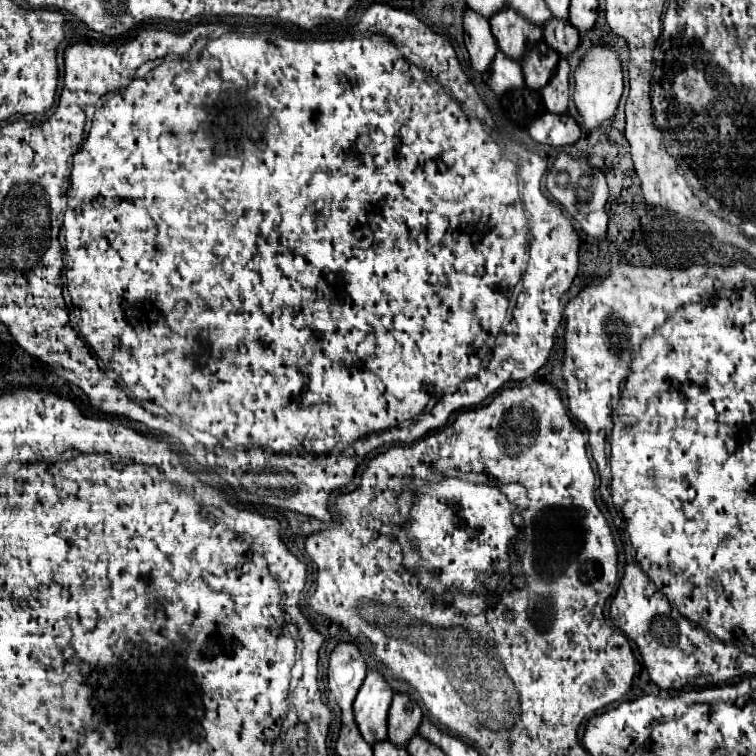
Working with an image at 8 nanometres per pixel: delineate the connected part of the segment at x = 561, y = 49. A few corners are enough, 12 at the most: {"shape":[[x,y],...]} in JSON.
{"shape":[[551,17],[543,37],[563,57],[579,45],[569,19]]}

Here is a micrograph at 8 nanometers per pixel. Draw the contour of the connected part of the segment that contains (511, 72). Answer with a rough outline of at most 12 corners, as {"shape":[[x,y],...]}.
{"shape":[[497,51],[487,83],[497,95],[525,87],[521,63]]}

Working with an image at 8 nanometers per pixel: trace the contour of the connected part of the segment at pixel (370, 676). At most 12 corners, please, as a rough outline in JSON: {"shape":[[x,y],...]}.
{"shape":[[369,669],[353,705],[369,745],[387,739],[391,685]]}

